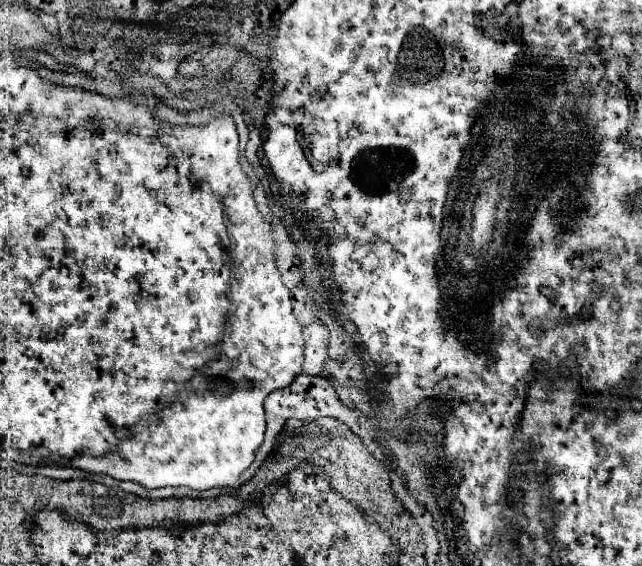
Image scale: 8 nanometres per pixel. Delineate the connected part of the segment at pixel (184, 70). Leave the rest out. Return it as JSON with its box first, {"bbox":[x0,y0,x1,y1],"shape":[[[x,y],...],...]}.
{"bbox":[179,63,207,77],"shape":[[[181,63],[179,65],[179,75],[181,77],[201,77],[201,73],[203,73],[203,67],[207,67],[207,65],[201,65],[201,63]]]}

